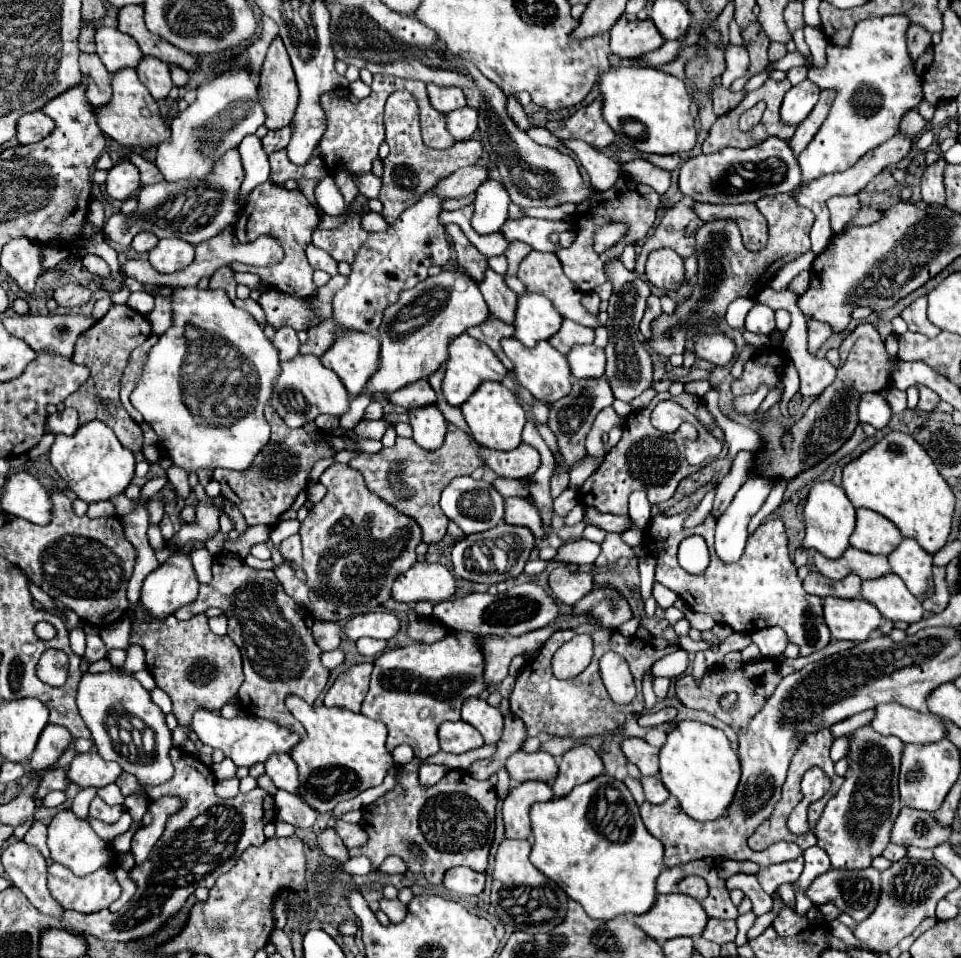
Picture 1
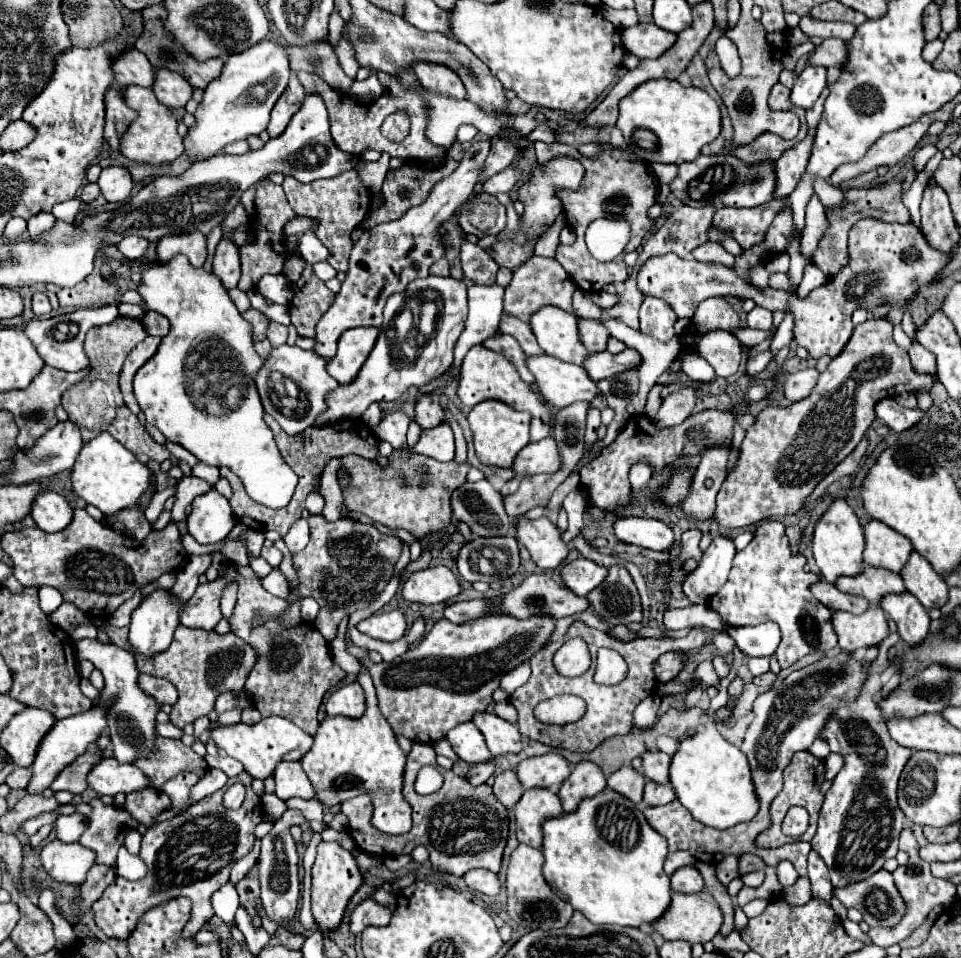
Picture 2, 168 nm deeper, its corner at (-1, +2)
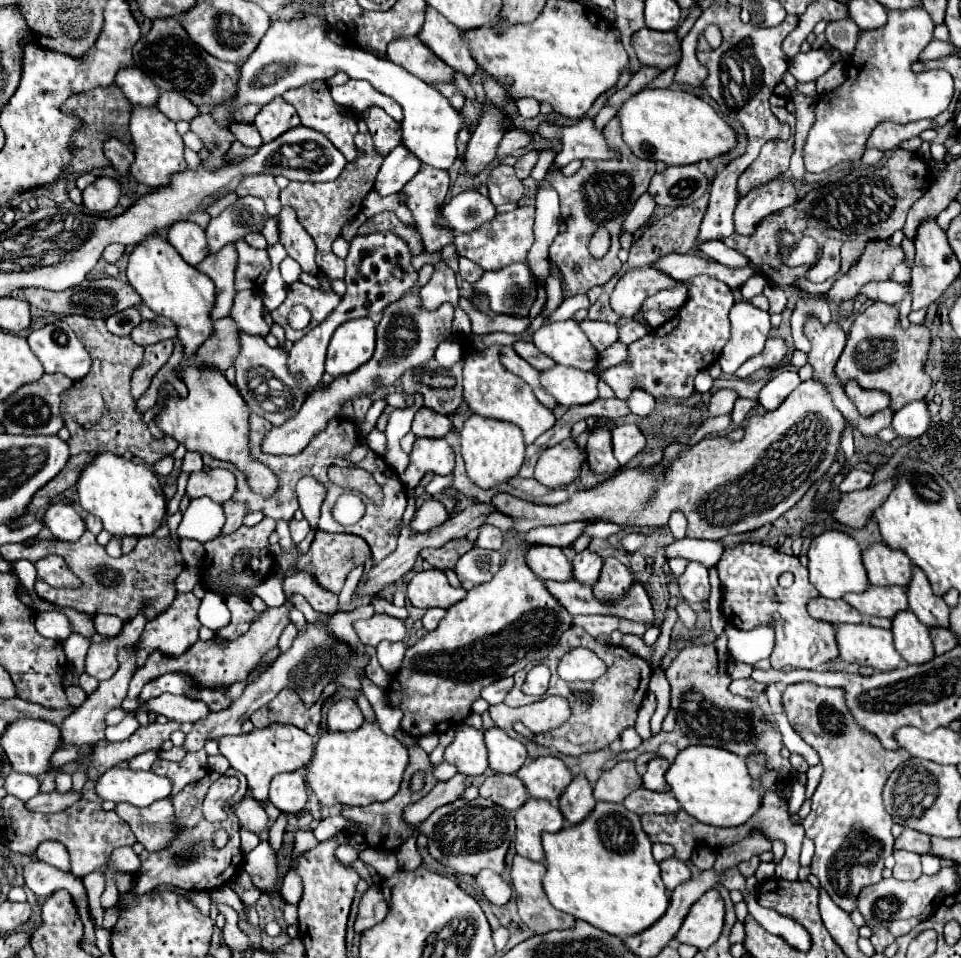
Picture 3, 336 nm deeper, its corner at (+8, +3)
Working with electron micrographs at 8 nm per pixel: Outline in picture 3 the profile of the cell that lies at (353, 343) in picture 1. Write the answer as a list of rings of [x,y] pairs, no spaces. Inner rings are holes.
[[[371,318],[341,324],[327,350],[325,370],[331,376],[345,376],[371,360],[375,350],[375,322]]]

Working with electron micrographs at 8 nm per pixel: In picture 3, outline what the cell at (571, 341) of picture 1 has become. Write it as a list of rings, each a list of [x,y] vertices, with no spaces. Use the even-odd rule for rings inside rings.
[[[583,320],[583,322],[581,322],[581,328],[583,328],[583,332],[587,334],[587,338],[591,340],[591,344],[595,346],[597,352],[603,352],[605,348],[609,348],[611,344],[615,344],[615,342],[619,340],[617,324]]]

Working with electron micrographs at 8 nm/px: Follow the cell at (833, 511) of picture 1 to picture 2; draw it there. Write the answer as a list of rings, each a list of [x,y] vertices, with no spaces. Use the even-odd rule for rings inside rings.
[[[844,499],[832,501],[830,507],[816,521],[812,551],[814,551],[816,565],[828,583],[834,583],[836,577],[840,577],[840,575],[852,575],[862,569],[862,551],[864,551],[862,525],[860,525],[856,513],[852,511],[852,507]]]

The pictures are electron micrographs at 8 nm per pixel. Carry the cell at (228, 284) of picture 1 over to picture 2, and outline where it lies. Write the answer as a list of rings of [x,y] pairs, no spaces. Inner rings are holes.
[[[222,237],[222,241],[218,243],[212,271],[222,281],[222,285],[226,289],[232,289],[232,287],[238,285],[238,279],[240,279],[240,257],[238,257],[238,249],[234,247],[234,243],[230,239]]]

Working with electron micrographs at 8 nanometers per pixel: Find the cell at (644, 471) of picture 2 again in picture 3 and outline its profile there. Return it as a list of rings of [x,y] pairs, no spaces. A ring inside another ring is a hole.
[[[633,424],[615,426],[611,430],[611,446],[619,464],[627,464],[635,454],[639,454],[645,448],[645,436]]]

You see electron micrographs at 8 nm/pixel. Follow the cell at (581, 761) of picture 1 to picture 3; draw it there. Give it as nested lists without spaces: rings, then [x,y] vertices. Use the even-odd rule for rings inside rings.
[[[575,776],[573,782],[567,786],[565,794],[559,798],[559,810],[571,824],[583,822],[591,814],[595,804],[597,800],[593,796],[593,788],[591,784],[587,784],[585,776]]]

